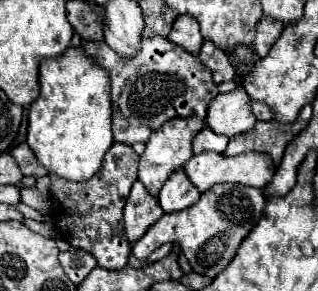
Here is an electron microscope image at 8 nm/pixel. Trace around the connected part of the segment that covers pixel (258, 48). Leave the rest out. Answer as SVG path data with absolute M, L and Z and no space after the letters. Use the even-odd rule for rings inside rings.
M261 16L259 24L257 24L257 36L255 36L255 42L253 42L253 48L255 48L255 54L259 58L263 58L269 48L273 46L273 42L277 40L277 36L281 34L283 30L283 24L279 20L273 20L271 16Z

